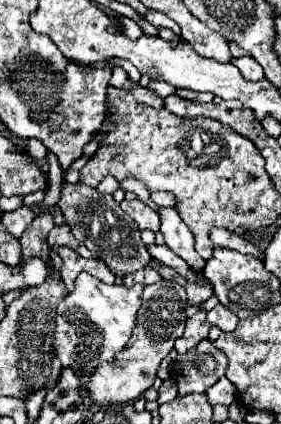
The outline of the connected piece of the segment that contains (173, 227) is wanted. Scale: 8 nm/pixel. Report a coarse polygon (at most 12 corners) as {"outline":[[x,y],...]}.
{"outline":[[158,209],[166,247],[194,271],[206,261],[194,251],[194,237],[176,209]]}

